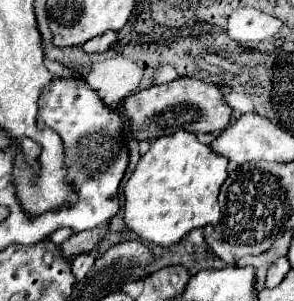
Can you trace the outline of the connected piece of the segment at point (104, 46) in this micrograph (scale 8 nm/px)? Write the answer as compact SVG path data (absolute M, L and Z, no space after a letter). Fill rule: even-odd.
M107 31L107 33L103 33L103 35L99 35L99 37L95 37L95 39L89 39L85 45L83 45L83 49L87 51L87 53L103 53L103 51L107 51L109 47L111 47L111 43L117 39L117 31Z

